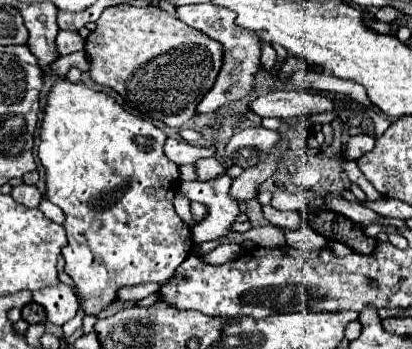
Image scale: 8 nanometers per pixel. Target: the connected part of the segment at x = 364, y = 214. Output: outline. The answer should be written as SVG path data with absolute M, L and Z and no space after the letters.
M328 195L326 203L328 203L330 209L346 215L348 219L352 219L352 221L356 221L356 223L360 223L360 225L384 223L384 219L386 219L386 217L378 215L376 211L372 211L370 207L366 207L366 205L362 205L362 203L350 203L350 201L342 199L342 197L332 197L332 195Z

